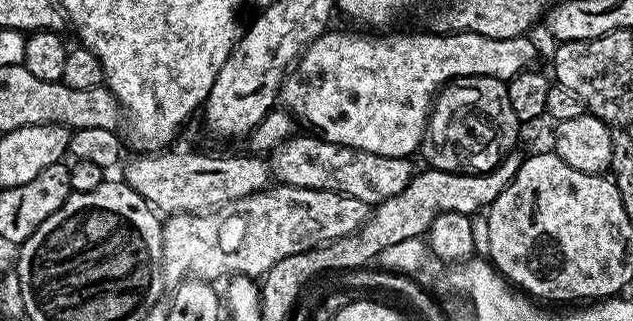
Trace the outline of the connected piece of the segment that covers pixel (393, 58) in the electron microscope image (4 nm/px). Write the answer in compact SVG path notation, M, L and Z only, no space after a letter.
M331 29L302 51L282 81L280 102L299 123L307 122L315 135L341 146L351 146L376 156L410 158L421 147L432 103L451 80L501 78L509 80L535 65L538 50L529 37L492 40L479 34L433 32L398 34L395 38L373 38L370 34L345 34Z

